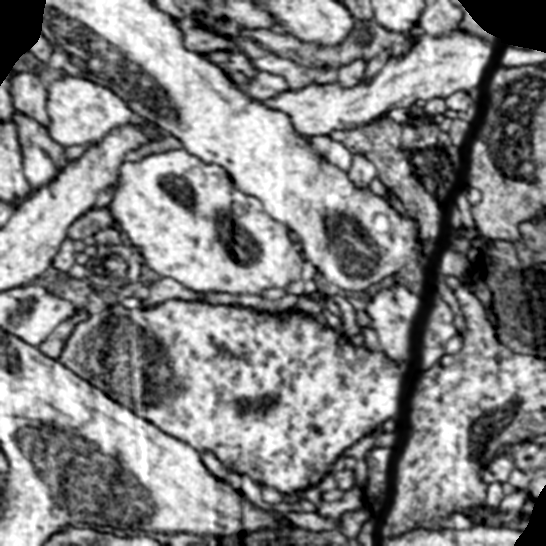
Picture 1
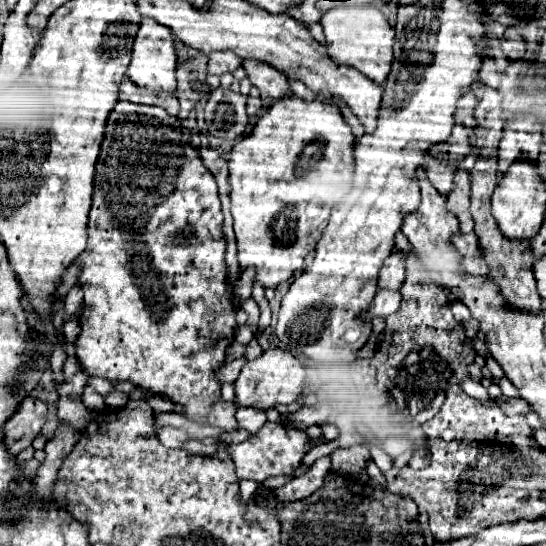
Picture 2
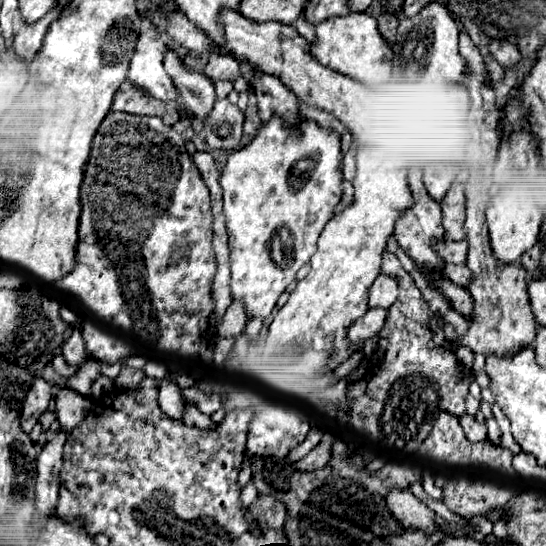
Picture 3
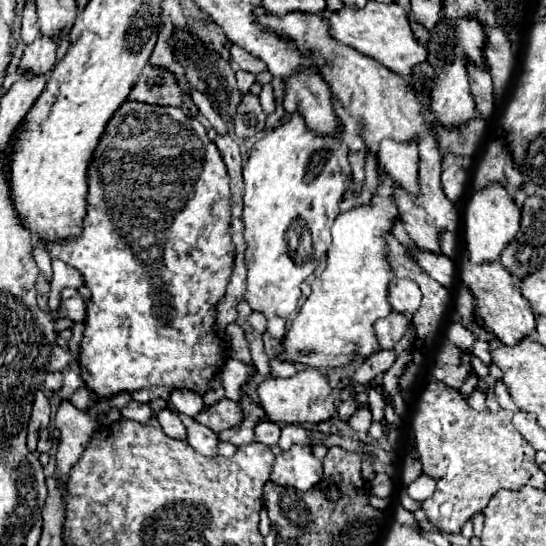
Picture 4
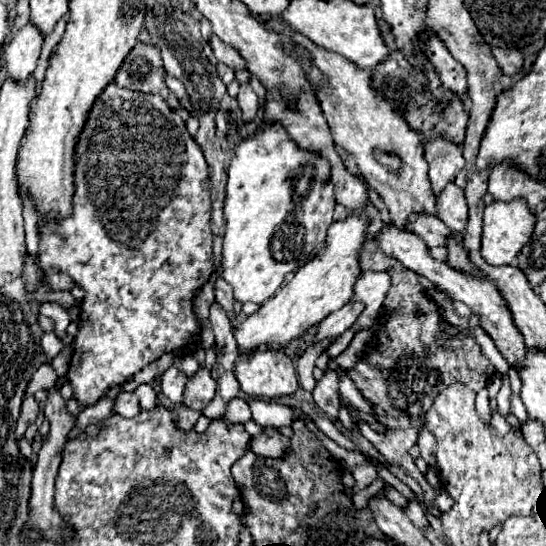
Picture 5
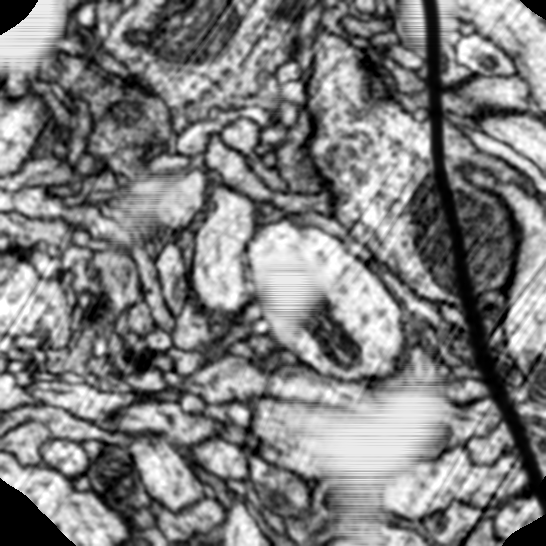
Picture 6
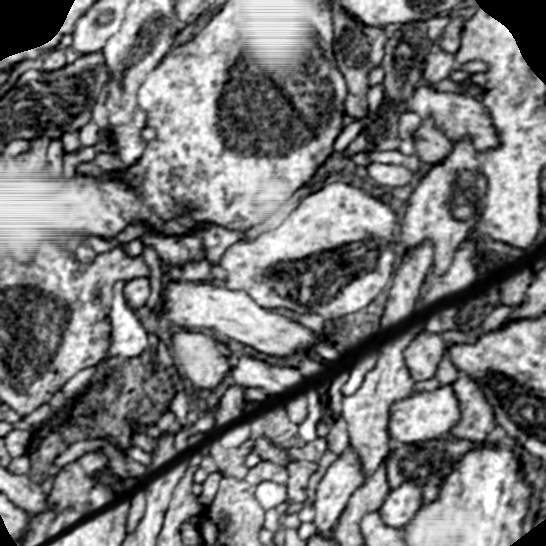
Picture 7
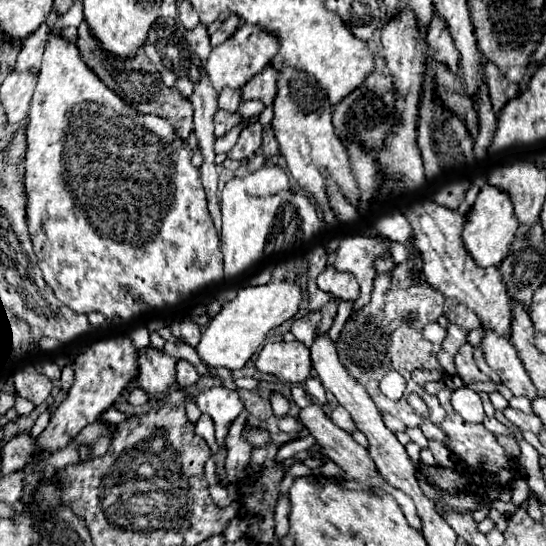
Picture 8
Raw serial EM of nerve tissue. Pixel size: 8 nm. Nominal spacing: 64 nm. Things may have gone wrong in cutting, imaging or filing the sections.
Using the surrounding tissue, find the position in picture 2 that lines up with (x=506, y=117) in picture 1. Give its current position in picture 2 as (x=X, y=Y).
(x=505, y=464)

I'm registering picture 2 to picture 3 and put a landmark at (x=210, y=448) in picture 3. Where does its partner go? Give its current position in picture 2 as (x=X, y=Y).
(x=202, y=469)

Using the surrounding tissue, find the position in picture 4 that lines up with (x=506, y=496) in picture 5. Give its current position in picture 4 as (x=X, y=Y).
(x=494, y=471)

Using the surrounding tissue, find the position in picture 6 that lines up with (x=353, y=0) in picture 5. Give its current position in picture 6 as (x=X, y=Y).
(x=435, y=518)

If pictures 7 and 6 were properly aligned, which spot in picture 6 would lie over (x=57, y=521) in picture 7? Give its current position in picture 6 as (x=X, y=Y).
(x=4, y=95)

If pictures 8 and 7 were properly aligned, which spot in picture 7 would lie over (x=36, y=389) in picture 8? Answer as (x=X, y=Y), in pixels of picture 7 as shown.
(x=33, y=160)

